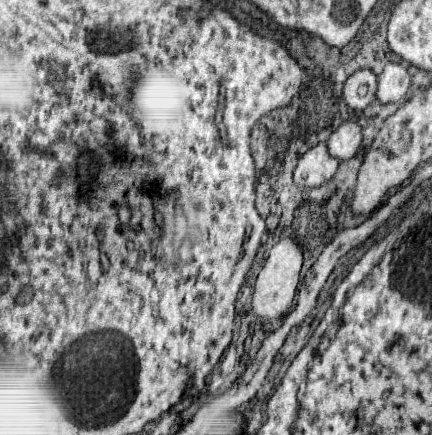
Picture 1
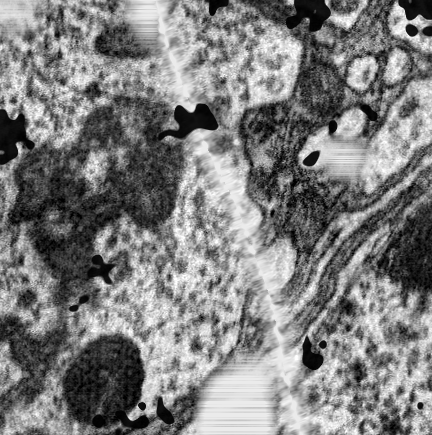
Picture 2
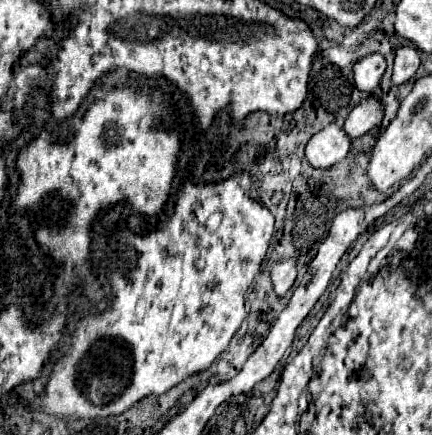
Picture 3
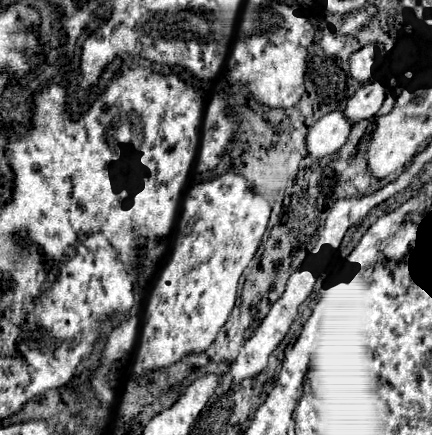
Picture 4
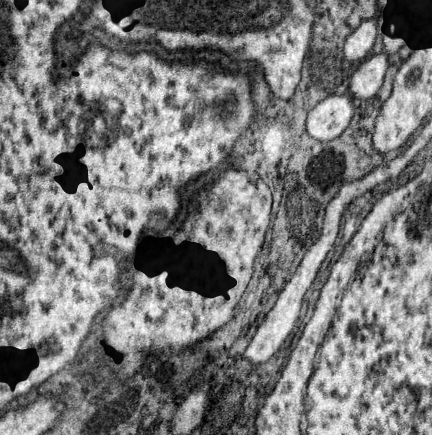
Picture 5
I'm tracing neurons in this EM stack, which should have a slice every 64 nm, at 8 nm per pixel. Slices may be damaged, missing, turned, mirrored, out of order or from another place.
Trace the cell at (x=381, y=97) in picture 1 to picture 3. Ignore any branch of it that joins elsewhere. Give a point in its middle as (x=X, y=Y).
(x=407, y=61)

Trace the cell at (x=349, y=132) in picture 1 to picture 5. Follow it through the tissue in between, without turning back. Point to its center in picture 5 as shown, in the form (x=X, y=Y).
(x=364, y=85)

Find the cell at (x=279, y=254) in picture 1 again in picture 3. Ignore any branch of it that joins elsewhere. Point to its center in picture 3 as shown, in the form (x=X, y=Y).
(x=283, y=276)

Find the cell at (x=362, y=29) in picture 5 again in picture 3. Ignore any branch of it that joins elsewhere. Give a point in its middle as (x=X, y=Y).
(x=368, y=71)

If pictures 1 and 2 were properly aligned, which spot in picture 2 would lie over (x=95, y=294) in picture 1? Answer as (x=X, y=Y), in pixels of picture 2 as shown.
(x=98, y=301)

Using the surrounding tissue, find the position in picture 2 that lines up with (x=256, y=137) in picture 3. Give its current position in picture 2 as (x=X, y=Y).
(x=253, y=130)

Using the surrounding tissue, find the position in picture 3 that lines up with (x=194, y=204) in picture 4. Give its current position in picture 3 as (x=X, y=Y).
(x=210, y=210)

